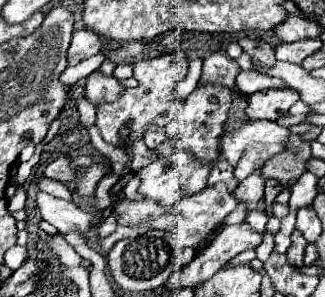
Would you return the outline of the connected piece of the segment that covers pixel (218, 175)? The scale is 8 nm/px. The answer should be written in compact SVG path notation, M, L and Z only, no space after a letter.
M217 159L217 161L215 161L215 165L213 165L213 173L209 175L207 185L215 185L217 181L227 183L229 191L233 191L233 189L237 187L237 181L235 181L235 177L233 177L233 167L231 167L225 159Z

